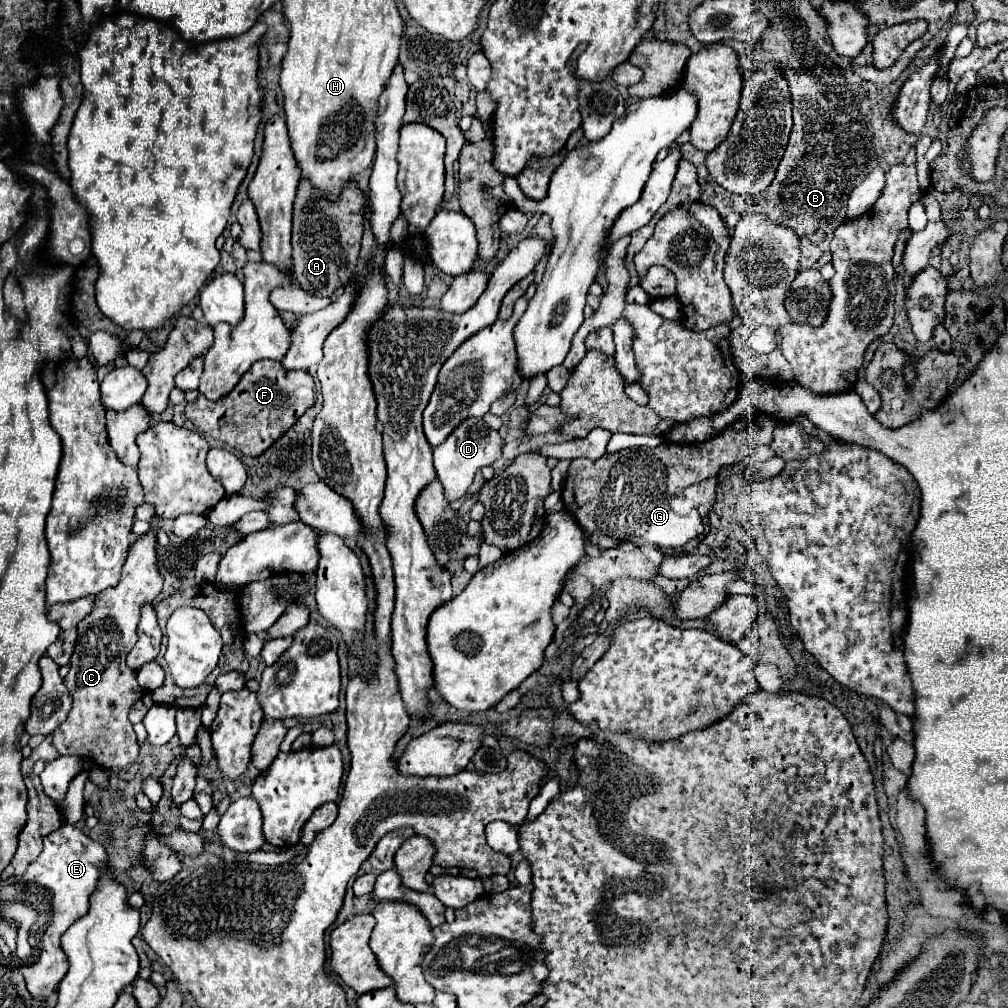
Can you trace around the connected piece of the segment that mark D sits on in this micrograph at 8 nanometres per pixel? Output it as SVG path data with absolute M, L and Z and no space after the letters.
M466 418L454 432L446 438L444 444L434 448L434 462L438 470L438 478L442 478L442 486L446 492L446 498L450 502L462 498L468 490L468 486L474 480L474 474L482 466L494 464L502 456L502 438L496 430L492 430L482 418Z

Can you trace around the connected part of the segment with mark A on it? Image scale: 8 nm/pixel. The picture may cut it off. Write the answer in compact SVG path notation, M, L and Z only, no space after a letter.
M300 180L292 220L292 266L294 280L302 290L332 296L354 274L364 234L364 204L366 194L352 180L344 184L338 200L330 200L326 192L314 188L308 180Z

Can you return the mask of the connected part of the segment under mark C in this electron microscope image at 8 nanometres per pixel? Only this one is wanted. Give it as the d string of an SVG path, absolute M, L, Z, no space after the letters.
M154 524L154 528L148 534L140 536L130 546L128 560L122 568L118 586L96 594L94 612L90 612L90 616L86 616L78 624L78 642L70 660L70 672L64 678L64 684L74 698L74 706L70 710L68 720L54 732L54 738L52 738L52 746L58 750L60 756L90 758L98 766L114 768L114 770L122 770L138 760L138 744L136 744L134 728L128 720L128 710L132 708L136 700L144 696L144 690L136 682L136 670L126 666L126 656L136 644L136 626L140 620L142 606L152 602L162 590L162 578L156 568L156 532L158 532L158 524Z

